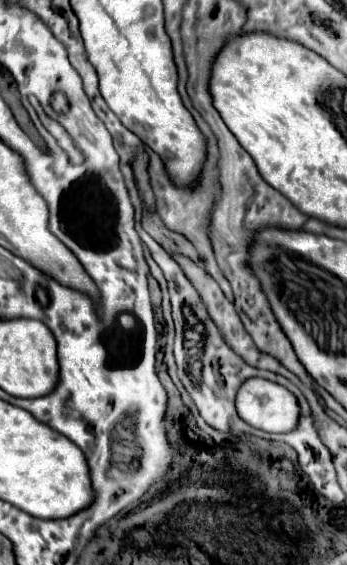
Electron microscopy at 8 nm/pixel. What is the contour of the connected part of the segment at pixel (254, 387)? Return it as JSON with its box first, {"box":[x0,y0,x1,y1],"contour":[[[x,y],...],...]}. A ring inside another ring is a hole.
{"box":[235,378,299,432],"contour":[[[249,378],[241,384],[235,396],[235,410],[243,422],[265,432],[291,432],[299,422],[299,404],[295,396],[287,388],[261,378]]]}

